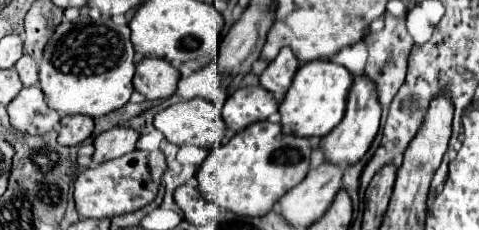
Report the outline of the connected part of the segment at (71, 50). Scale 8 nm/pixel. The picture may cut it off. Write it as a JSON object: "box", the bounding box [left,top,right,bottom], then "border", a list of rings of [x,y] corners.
{"box":[39,18,135,118],"border":[[[99,18],[97,22],[63,20],[57,26],[49,44],[45,46],[43,62],[39,66],[39,80],[41,80],[45,100],[61,116],[87,114],[91,118],[97,118],[97,116],[123,108],[129,102],[129,96],[133,92],[133,84],[131,84],[133,74],[135,74],[135,52],[133,52],[133,44],[129,40],[129,26],[117,26],[107,18]]]}

